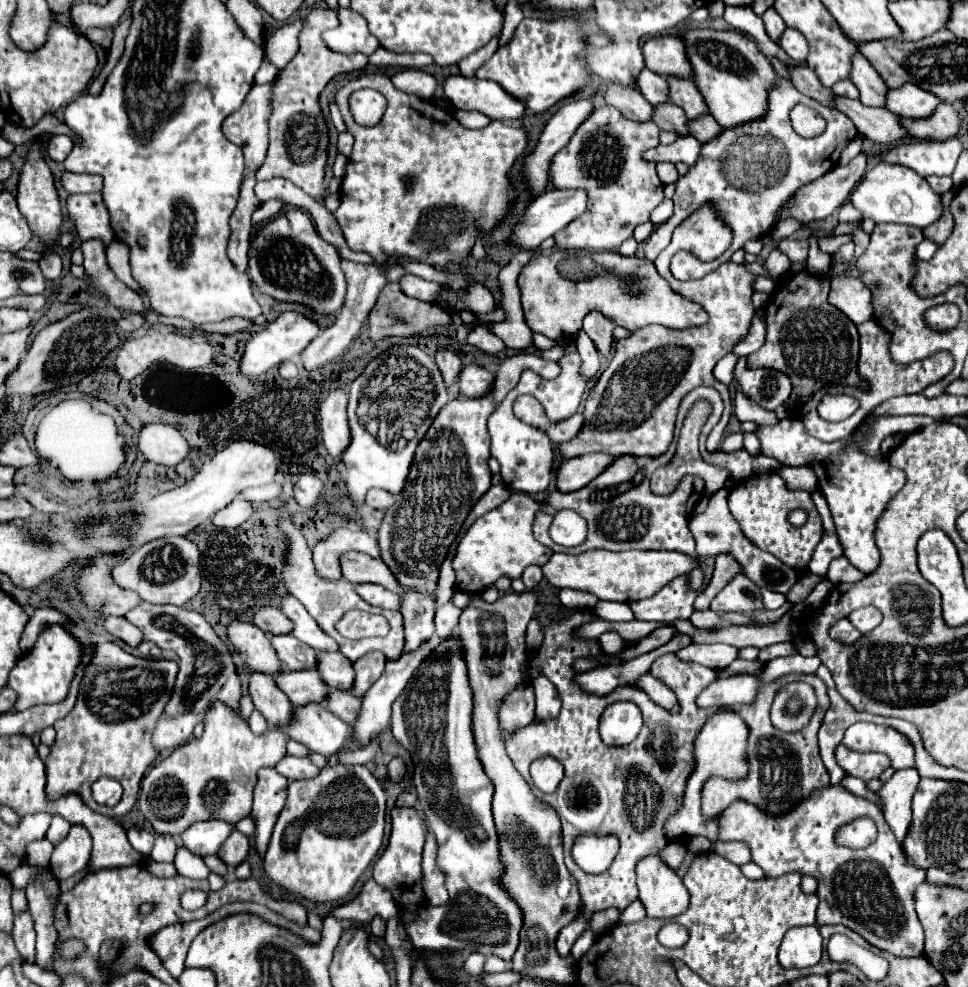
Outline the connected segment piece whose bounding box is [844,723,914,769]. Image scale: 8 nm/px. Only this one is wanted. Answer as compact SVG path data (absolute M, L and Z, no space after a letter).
M854 723L846 729L844 743L856 751L878 751L888 755L894 769L914 767L914 749L910 741L890 727L874 723Z

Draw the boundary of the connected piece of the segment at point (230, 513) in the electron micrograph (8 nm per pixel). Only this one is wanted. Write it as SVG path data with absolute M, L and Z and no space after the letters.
M236 499L230 505L226 505L224 509L220 509L214 517L214 525L218 527L238 527L242 525L250 515L252 515L252 503L244 501L244 499Z

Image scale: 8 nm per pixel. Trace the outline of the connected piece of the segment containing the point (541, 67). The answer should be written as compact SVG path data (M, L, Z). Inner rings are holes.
M524 19L510 43L498 47L498 51L476 71L476 77L488 77L504 87L506 93L514 95L524 103L528 111L542 113L556 104L556 101L576 93L586 85L590 71L578 59L578 53L584 49L584 33L578 19L558 19L558 21L540 21Z

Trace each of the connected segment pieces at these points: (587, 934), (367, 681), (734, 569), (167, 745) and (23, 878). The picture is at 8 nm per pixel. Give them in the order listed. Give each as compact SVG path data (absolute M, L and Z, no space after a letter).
M590 929L585 930L572 946L570 951L572 957L575 960L579 960L582 955L589 950L589 948L595 942L595 939L596 936Z
M372 651L364 657L360 657L358 661L354 661L354 685L352 685L352 695L354 697L362 697L374 681L380 679L380 673L384 671L386 665L386 657L380 651Z
M718 555L716 557L716 565L714 565L714 573L710 583L702 589L702 593L698 593L696 597L696 609L708 609L710 601L716 597L716 593L736 575L740 573L740 565L734 561L734 557L730 555Z
M142 601L124 617L144 633L144 639L156 643L160 649L172 649L180 657L180 671L172 697L166 703L164 713L160 715L160 721L152 733L152 741L158 751L172 751L178 745L186 743L192 735L192 729L204 719L210 703L222 697L220 691L228 691L228 705L238 711L240 679L236 675L236 667L232 663L226 643L216 637L216 633L200 613L176 605L152 605Z
M22 863L22 865L10 875L10 879L12 879L12 883L14 883L16 887L24 889L24 887L28 885L30 877L32 877L34 873L38 873L38 869L40 869L40 867L32 867L32 865L28 865L28 863Z

